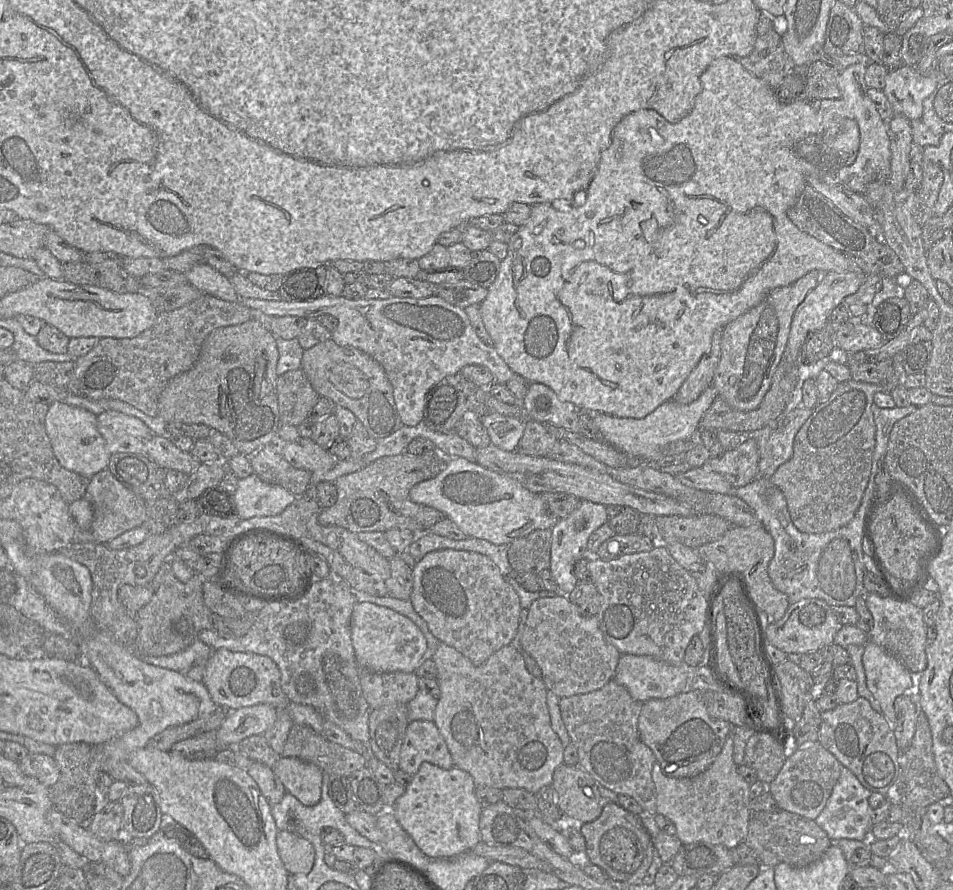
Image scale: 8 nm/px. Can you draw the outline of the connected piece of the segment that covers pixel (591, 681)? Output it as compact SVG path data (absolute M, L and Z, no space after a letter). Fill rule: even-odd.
M563 596L542 597L532 602L521 644L540 667L547 689L559 698L602 688L613 679L621 656L605 640L597 617L582 616L568 597Z

